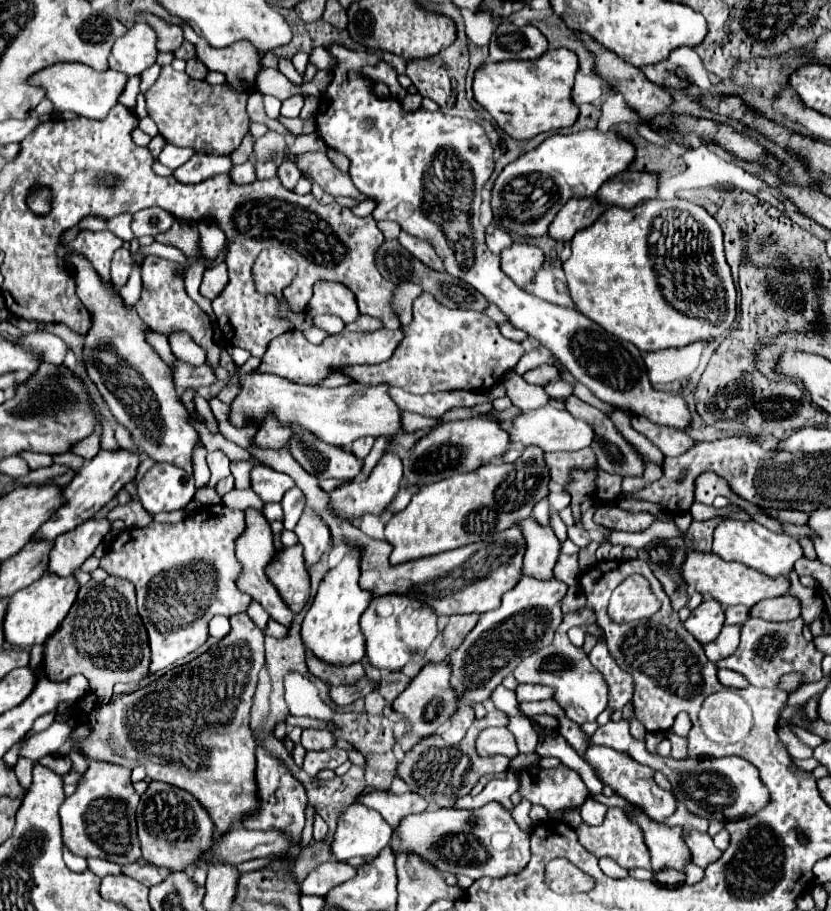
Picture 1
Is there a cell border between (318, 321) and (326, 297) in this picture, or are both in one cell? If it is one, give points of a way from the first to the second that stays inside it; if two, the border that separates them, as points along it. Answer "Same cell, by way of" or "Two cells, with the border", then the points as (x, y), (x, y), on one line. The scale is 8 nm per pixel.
Two cells, with the border (312, 316), (322, 314), (338, 315), (346, 324)

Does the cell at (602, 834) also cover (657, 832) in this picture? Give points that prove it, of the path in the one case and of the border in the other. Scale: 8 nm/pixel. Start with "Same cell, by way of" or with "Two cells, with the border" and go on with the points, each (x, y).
Two cells, with the border (627, 816), (631, 821), (634, 821), (636, 824), (639, 824), (644, 832), (646, 845), (649, 848), (651, 854), (651, 863), (653, 868), (652, 870)

